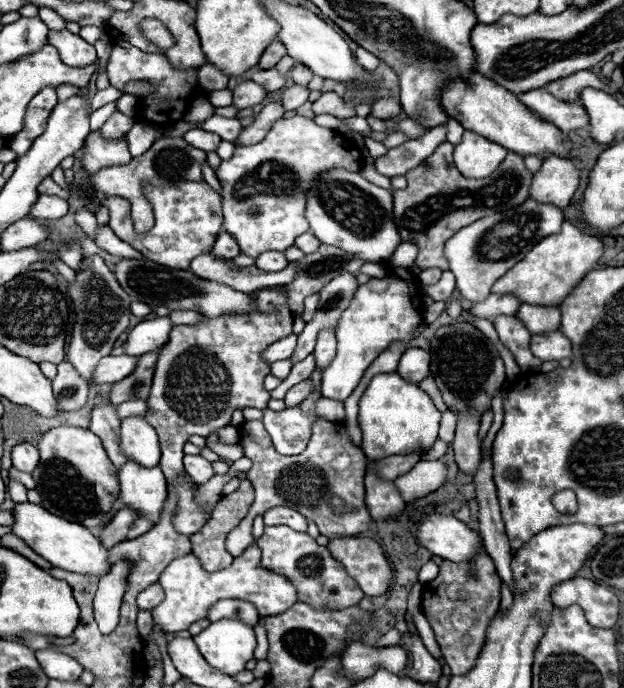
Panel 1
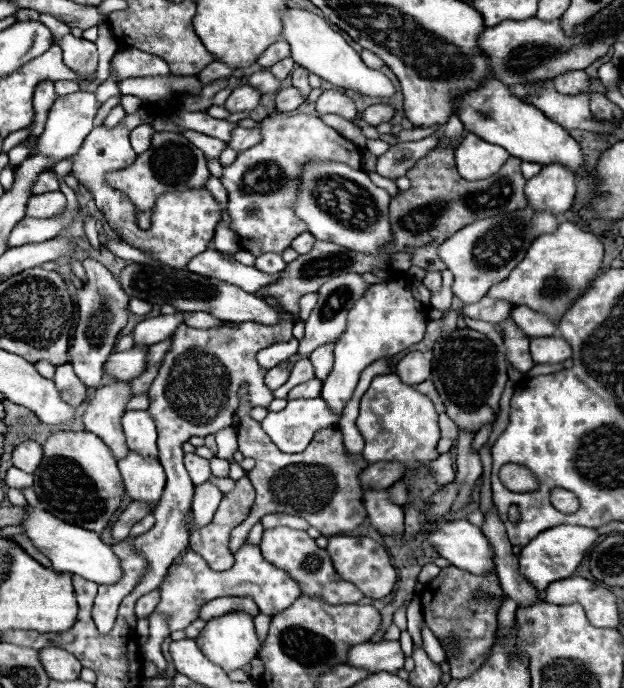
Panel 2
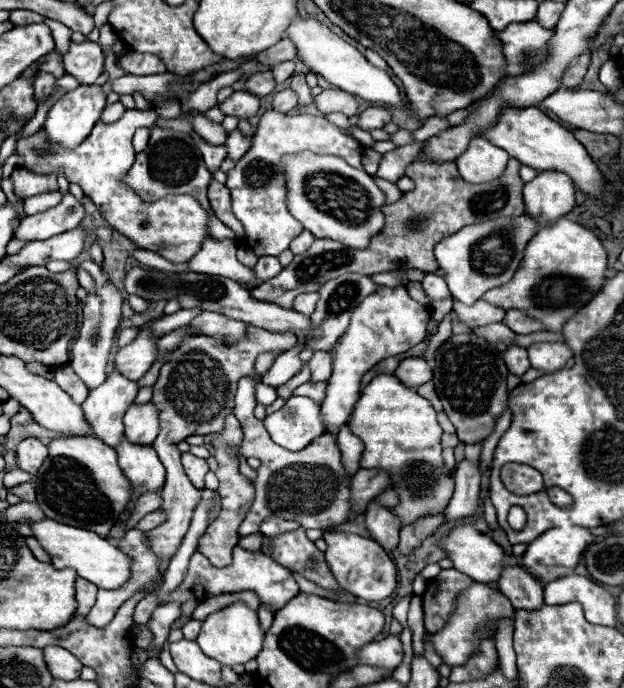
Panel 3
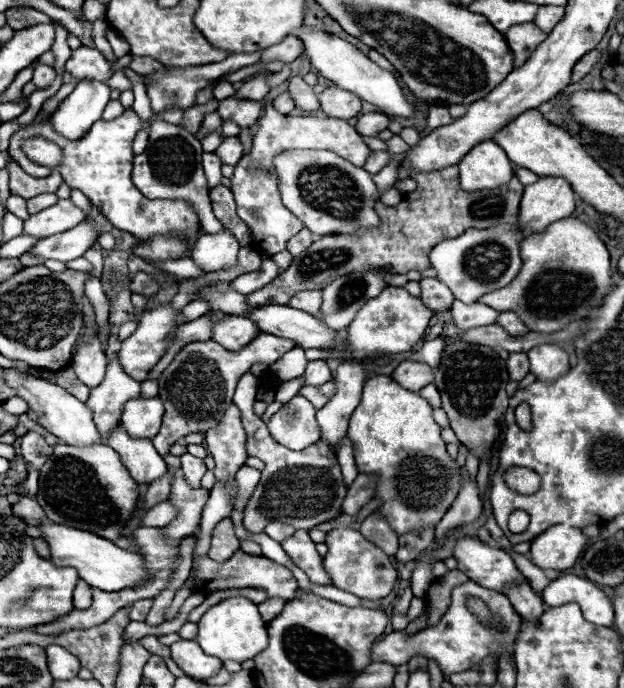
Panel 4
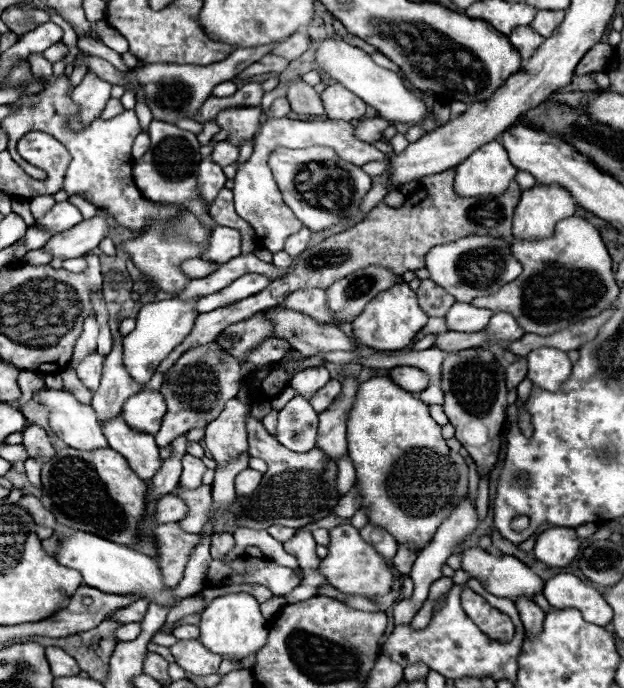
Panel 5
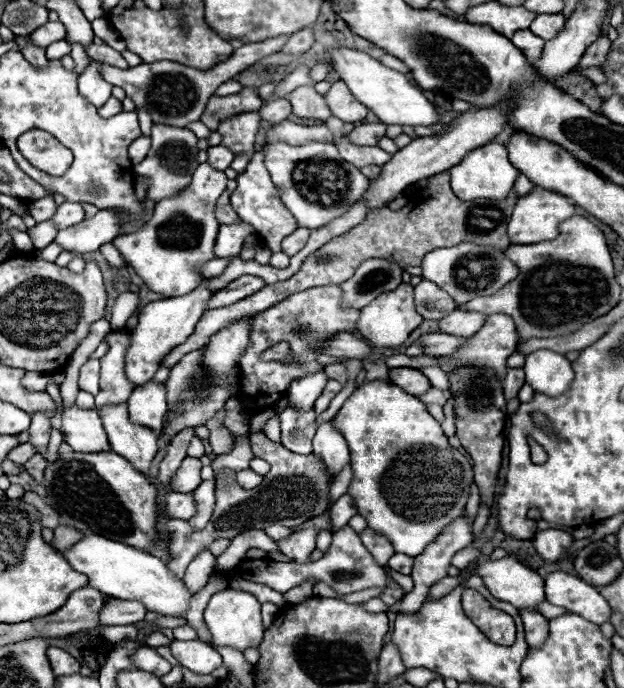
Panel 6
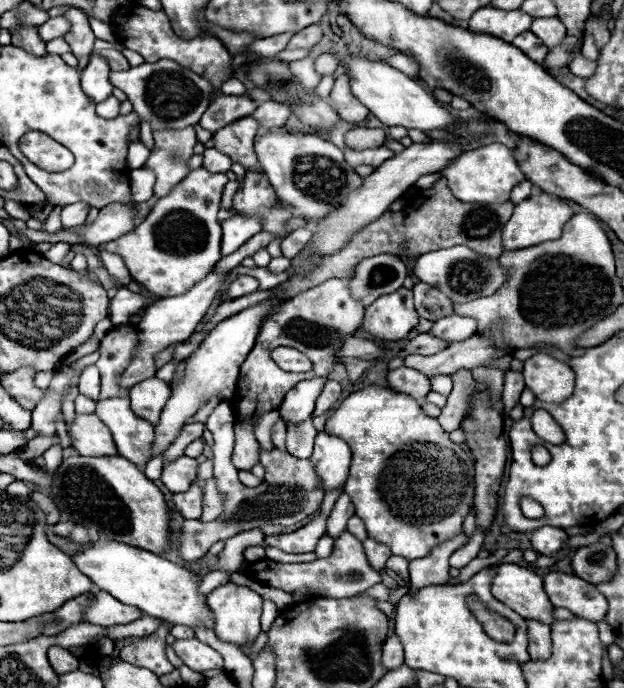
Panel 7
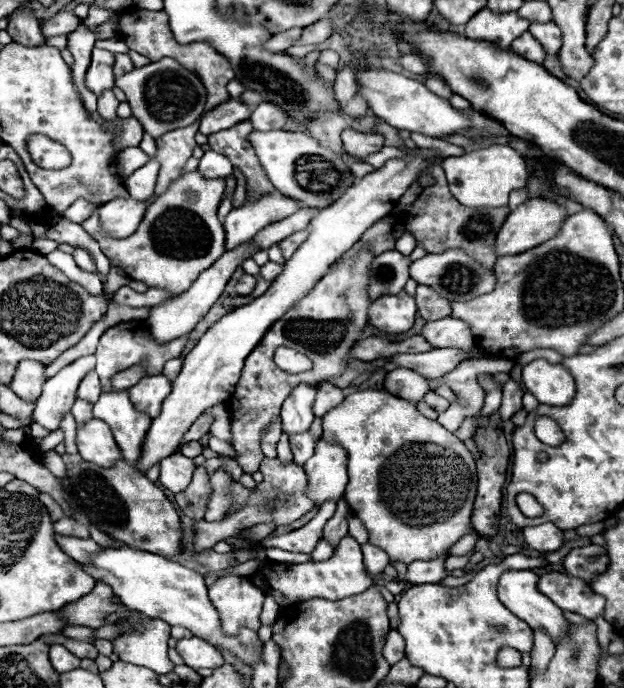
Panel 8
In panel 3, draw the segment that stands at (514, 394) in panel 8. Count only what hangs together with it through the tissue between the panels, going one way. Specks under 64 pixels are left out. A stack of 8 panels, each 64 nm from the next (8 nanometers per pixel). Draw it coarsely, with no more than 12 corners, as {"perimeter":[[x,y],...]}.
{"perimeter":[[510,346],[504,352],[508,370],[522,376],[530,370],[528,350]]}

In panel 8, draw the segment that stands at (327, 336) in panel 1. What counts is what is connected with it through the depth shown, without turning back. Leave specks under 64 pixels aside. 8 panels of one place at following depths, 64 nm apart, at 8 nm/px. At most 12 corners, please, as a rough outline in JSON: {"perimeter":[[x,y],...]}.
{"perimeter":[[300,384],[284,400],[280,418],[288,436],[314,420],[318,386]]}

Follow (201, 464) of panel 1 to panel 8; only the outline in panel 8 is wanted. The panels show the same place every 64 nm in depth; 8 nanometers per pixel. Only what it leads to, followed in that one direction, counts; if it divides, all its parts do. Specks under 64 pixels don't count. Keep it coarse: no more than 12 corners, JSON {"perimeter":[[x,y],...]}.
{"perimeter":[[182,454],[160,462],[160,484],[178,494],[196,464]]}

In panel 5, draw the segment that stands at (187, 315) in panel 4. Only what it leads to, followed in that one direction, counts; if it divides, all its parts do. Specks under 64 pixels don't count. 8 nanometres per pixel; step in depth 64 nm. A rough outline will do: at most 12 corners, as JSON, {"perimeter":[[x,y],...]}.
{"perimeter":[[244,274],[216,294],[202,296],[196,312],[208,312],[264,290],[272,280]]}

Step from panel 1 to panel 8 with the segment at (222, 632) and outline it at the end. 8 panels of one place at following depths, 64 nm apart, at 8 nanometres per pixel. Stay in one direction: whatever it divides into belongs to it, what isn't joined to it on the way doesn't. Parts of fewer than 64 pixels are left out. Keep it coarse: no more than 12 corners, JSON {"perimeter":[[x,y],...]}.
{"perimeter":[[222,576],[208,590],[226,634],[260,628],[266,594]]}

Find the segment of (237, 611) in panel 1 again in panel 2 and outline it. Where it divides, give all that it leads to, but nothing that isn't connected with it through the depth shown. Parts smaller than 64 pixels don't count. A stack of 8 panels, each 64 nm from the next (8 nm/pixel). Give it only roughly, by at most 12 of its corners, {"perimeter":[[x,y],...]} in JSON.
{"perimeter":[[216,598],[200,608],[200,618],[216,618],[236,610],[258,616],[252,598]]}

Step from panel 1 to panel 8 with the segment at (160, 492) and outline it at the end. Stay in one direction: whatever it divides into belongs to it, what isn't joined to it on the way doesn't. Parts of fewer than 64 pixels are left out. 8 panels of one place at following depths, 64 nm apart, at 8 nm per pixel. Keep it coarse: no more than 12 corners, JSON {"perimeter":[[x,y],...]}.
{"perimeter":[[128,390],[102,394],[94,418],[112,428],[124,460],[136,462],[152,418]]}

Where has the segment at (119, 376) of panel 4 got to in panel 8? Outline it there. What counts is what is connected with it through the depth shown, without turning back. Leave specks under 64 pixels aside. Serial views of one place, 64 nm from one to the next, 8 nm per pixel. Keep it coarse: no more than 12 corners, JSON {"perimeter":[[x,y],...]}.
{"perimeter":[[144,320],[108,328],[96,350],[102,392],[112,374],[144,362],[148,374],[178,358],[188,338],[156,344]]}

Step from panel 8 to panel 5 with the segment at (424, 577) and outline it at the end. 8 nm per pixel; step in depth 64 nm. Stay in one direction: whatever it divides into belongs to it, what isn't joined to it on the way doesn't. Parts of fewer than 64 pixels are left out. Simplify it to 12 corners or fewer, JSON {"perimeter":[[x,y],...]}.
{"perimeter":[[470,496],[438,526],[418,554],[410,578],[414,594],[394,608],[396,624],[410,624],[442,578],[456,546],[478,524]]}

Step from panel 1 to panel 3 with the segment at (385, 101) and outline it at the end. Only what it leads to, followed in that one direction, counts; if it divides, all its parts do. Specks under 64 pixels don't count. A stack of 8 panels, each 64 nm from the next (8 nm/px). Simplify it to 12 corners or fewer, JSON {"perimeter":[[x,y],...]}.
{"perimeter":[[368,108],[360,114],[358,128],[374,130],[390,122],[390,110]]}

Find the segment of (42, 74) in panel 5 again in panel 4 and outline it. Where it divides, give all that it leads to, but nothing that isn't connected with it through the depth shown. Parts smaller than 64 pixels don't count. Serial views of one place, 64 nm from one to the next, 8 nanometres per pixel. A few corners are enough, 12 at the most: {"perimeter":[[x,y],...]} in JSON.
{"perimeter":[[38,64],[32,82],[38,90],[48,88],[56,78],[52,66]]}

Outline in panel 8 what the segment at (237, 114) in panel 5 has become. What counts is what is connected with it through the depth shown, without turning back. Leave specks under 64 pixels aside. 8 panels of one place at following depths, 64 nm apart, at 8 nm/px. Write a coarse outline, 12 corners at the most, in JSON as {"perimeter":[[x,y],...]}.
{"perimeter":[[250,120],[208,136],[248,180],[248,190],[274,192],[248,134]]}

